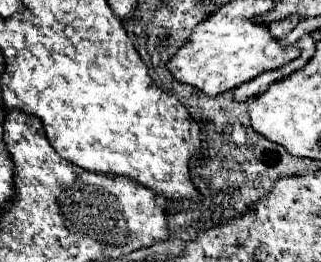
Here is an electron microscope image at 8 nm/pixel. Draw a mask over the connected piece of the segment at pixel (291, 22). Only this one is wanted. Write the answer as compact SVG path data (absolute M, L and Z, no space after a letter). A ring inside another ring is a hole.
M291 17L291 19L285 19L285 21L273 21L273 23L269 23L269 25L267 25L267 29L269 29L269 33L271 33L271 37L275 37L275 39L279 39L279 37L283 37L283 35L287 35L289 31L293 31L297 23L299 23L299 19L295 19L295 17Z

